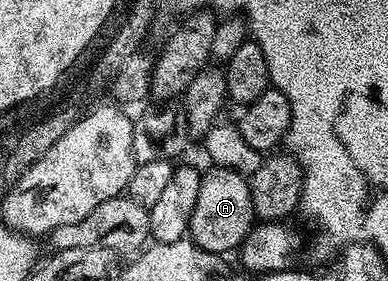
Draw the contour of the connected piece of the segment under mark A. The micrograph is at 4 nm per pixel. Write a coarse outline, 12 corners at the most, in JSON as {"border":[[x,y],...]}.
{"border":[[211,166],[189,238],[225,256],[256,223],[247,176]]}

